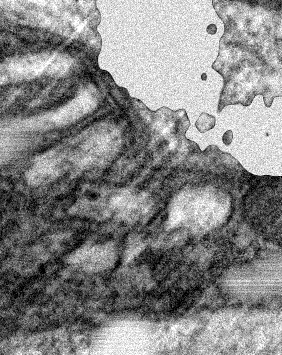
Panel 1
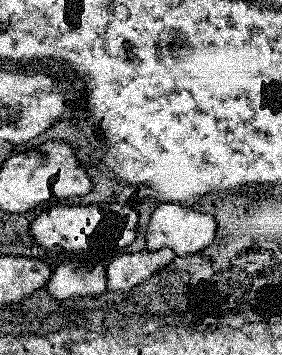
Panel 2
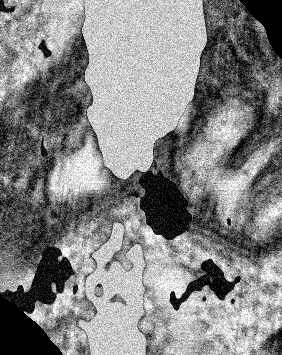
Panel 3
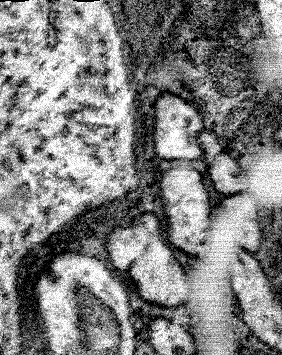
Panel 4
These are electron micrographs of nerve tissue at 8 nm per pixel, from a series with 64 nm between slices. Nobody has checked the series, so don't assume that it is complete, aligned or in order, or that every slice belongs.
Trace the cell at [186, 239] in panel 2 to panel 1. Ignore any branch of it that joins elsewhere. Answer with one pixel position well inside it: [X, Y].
[202, 209]

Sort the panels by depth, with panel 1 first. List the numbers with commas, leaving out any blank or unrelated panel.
1, 3, 4, 2

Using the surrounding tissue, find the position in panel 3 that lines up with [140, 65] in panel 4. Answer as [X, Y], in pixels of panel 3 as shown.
[37, 229]

